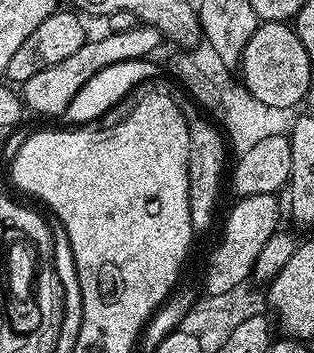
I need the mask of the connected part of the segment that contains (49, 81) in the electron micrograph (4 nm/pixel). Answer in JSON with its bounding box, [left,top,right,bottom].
[19,25,163,117]

